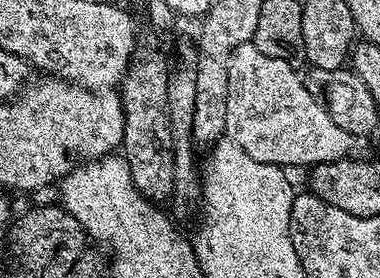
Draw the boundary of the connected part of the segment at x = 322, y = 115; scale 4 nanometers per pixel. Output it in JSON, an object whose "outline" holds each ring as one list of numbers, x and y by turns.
{"outline":[[253,42,245,43,230,54,230,96,228,97,228,139,236,144,248,157,256,161,277,163,285,169,288,166,300,166,309,169,316,163,327,163,353,156,356,136,340,129,320,102,307,87,307,80,297,75,295,64,280,57,268,57,260,53]]}

